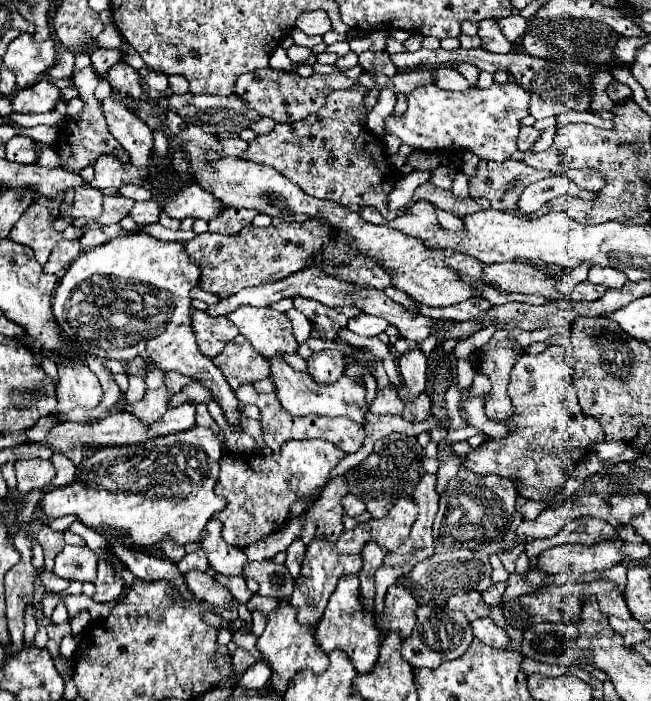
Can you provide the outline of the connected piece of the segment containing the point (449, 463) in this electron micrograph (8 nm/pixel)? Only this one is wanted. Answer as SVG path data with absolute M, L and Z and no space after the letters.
M439 443L439 449L441 449L441 465L439 465L439 473L437 473L437 493L445 491L447 483L457 477L459 473L459 457L453 457L447 453L449 445L445 443Z

